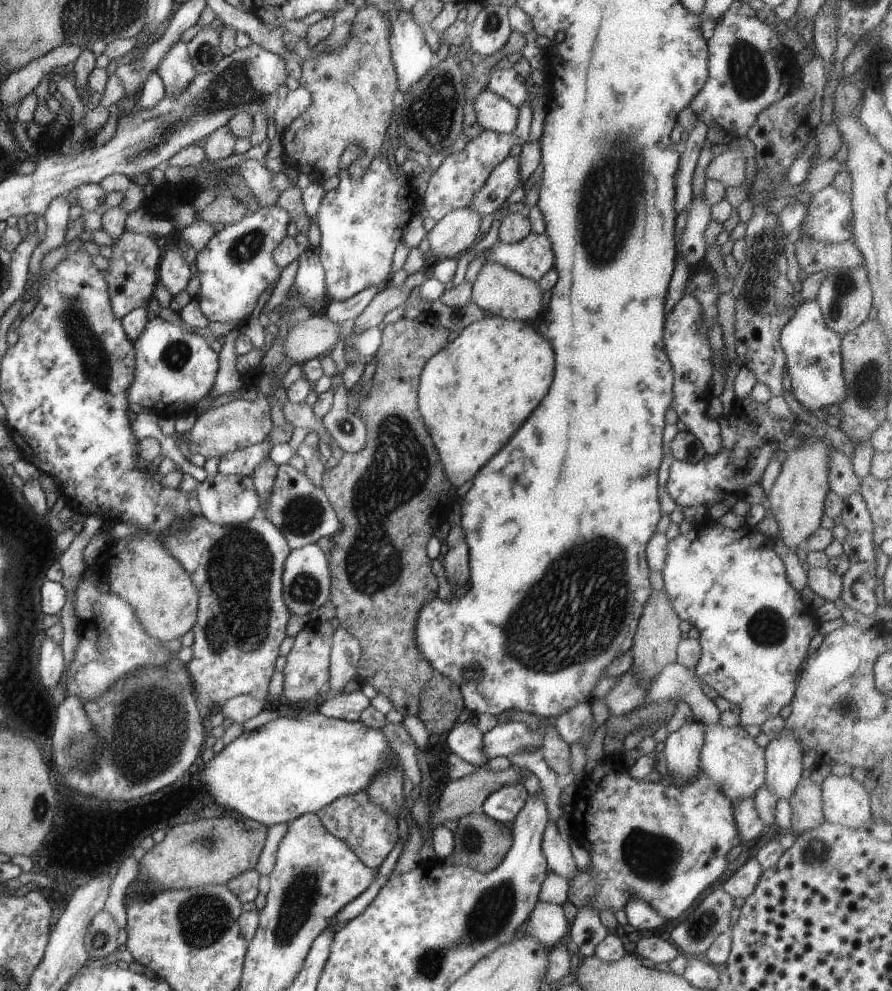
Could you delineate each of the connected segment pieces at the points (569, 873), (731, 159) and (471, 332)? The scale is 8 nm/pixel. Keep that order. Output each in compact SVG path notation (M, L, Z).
M546 821L541 838L541 854L551 873L563 876L568 881L575 876L578 868L574 863L571 849L567 841L561 839L553 822Z
M724 147L705 168L705 177L718 181L724 188L742 187L745 180L745 158L739 150Z
M485 314L458 333L451 343L438 350L423 364L419 374L417 406L433 441L445 474L457 488L471 480L504 444L521 422L545 396L553 380L553 348L522 321Z

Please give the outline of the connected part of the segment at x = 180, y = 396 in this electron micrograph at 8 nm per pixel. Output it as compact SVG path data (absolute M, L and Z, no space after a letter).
M150 316L141 334L132 342L135 364L133 365L133 382L127 388L127 401L138 404L143 409L155 413L158 417L177 419L195 411L197 402L207 395L214 385L218 370L218 353L208 340L199 334L187 330L185 326L175 326L158 316Z

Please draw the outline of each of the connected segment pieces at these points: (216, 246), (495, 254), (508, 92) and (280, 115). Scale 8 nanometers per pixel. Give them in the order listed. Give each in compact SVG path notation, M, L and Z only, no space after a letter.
M259 207L233 224L217 227L209 242L196 253L199 290L194 298L208 322L227 323L239 329L261 293L274 288L280 270L273 263L270 252L285 238L290 220L280 207Z
M529 231L529 234L519 242L505 244L496 240L492 245L488 248L489 252L484 252L486 260L505 266L535 282L538 282L553 266L554 254L551 250L551 242L543 233L535 234Z
M512 68L491 70L485 87L505 98L515 108L519 108L528 98L528 85Z
M303 86L289 91L273 112L273 123L277 134L281 135L289 123L293 122L310 104L311 94Z

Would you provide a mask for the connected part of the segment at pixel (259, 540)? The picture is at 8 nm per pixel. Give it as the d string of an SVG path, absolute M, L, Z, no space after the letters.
M188 497L187 506L191 510L189 518L169 522L169 526L156 536L163 548L179 560L197 590L196 621L191 628L194 634L194 641L190 644L192 656L186 662L186 670L193 681L196 706L203 715L209 712L212 704L221 708L224 702L239 694L247 694L255 700L271 699L267 684L274 672L273 663L290 616L281 594L281 570L291 549L281 531L259 512L243 524L217 526L201 516L196 498Z

